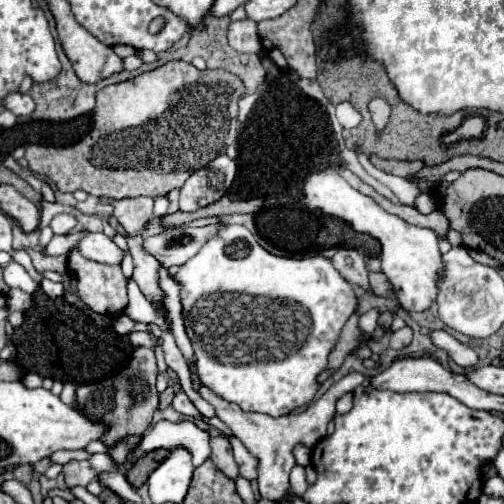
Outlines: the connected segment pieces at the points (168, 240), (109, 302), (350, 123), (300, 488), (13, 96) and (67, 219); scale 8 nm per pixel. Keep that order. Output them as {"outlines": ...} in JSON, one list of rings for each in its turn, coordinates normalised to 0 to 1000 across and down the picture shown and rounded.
{"outlines":[[[[425,442],[425,446],[405,446],[405,450],[345,450],[329,454],[317,466],[302,466],[286,474],[286,490],[294,502],[302,502],[325,530],[345,530],[345,526],[365,526],[373,514],[397,498],[397,490],[437,458],[444,442]]],[[[159,498],[135,506],[135,534],[151,546],[151,569],[159,593],[202,625],[222,625],[250,609],[250,550],[238,526],[206,526],[183,514],[167,514]]],[[[690,200],[667,208],[667,232],[683,256],[698,256],[714,244],[714,220],[706,220],[706,212],[698,212]]],[[[587,923],[575,938],[575,978],[583,982],[599,982],[611,970],[607,962],[607,942],[603,942],[603,927]]],[[[28,181],[8,196],[8,212],[20,216],[28,228],[60,228],[67,220],[67,200],[60,188]]],[[[111,427],[103,438],[99,438],[99,450],[103,458],[115,466],[115,462],[135,462],[151,450],[151,431],[143,427]]]]}

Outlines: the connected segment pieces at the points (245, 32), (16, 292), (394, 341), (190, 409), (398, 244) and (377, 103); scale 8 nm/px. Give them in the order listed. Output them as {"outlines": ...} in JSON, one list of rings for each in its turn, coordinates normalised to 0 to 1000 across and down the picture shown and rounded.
{"outlines":[[[[484,38],[484,42],[460,42],[452,54],[452,85],[460,97],[476,105],[516,105],[520,85],[516,69],[508,62],[508,42]]],[[[24,573],[16,581],[16,613],[20,617],[52,617],[63,605],[63,589],[40,573]]],[[[802,649],[802,653],[782,657],[782,661],[774,665],[774,688],[786,692],[786,696],[798,692],[798,688],[806,688],[813,677],[817,677],[817,653],[813,653],[813,649]]],[[[365,776],[349,780],[349,788],[345,788],[341,804],[345,804],[345,812],[349,812],[353,819],[361,819],[361,823],[373,823],[373,827],[385,827],[385,831],[393,831],[393,815],[385,812],[381,796],[377,796],[377,792],[365,784]]],[[[635,331],[619,339],[603,359],[603,403],[615,415],[635,415],[639,423],[675,431],[698,446],[702,458],[730,462],[758,482],[758,542],[782,562],[790,581],[790,605],[806,617],[845,617],[865,597],[865,562],[881,550],[881,518],[869,494],[869,474],[857,454],[813,446],[786,427],[766,423],[734,391],[718,387],[690,359],[655,331]]],[[[746,192],[734,200],[734,228],[738,232],[770,232],[770,220],[774,220],[774,212],[770,212],[770,204],[762,204],[762,196]]]]}

